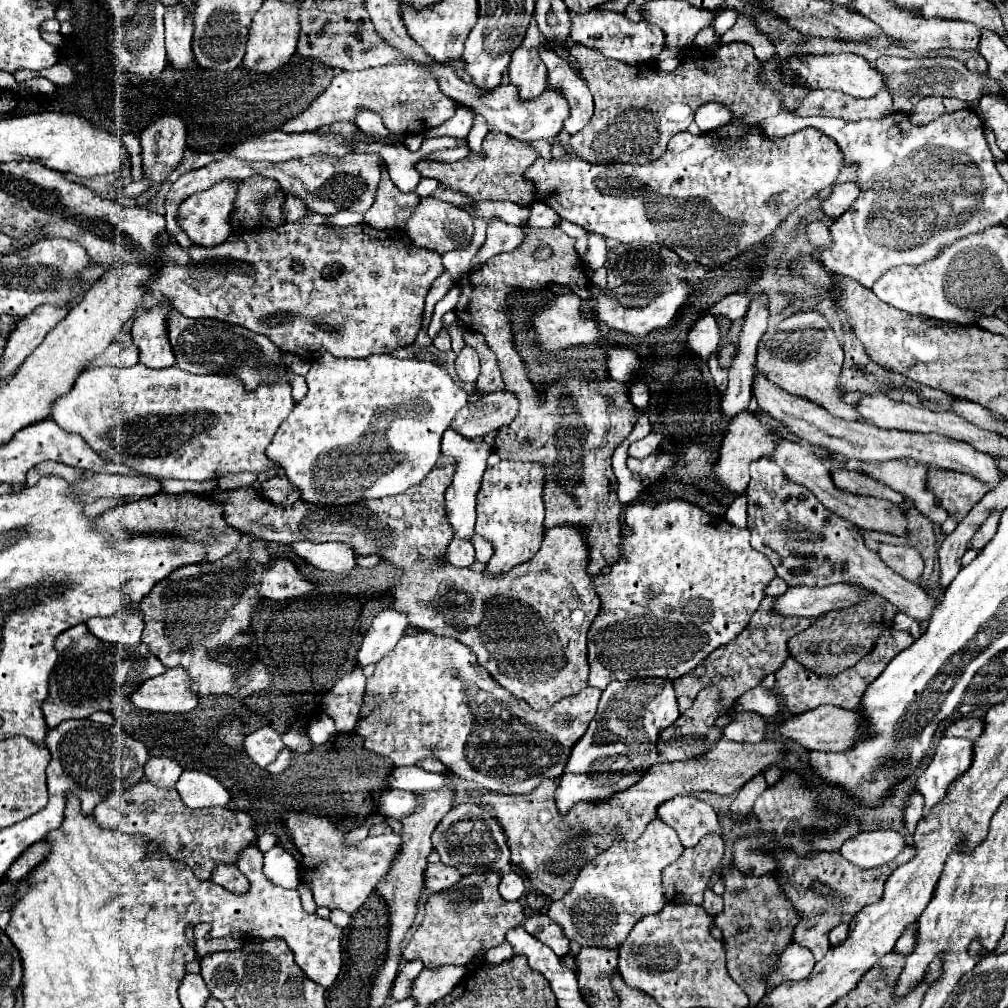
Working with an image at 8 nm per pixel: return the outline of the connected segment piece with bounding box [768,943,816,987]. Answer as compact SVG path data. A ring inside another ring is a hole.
M798 943L788 945L788 949L778 959L778 969L768 977L768 987L776 987L790 979L808 977L812 973L814 963L816 961L806 947L802 947Z

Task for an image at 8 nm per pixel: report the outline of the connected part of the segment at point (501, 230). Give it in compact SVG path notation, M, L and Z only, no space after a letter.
M492 217L488 221L488 235L484 245L480 247L480 251L476 253L476 257L470 263L470 269L480 269L480 265L484 265L484 261L488 261L490 257L504 253L504 251L512 251L520 245L520 241L524 239L524 229L516 227L516 225L508 225L498 217Z

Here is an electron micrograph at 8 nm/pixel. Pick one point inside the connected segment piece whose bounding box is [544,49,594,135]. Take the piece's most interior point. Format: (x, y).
(559, 76)

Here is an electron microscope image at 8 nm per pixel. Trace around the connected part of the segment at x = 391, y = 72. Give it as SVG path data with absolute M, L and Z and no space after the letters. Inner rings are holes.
M396 61L384 67L372 67L366 71L342 71L338 73L330 87L314 101L312 107L292 117L282 125L284 133L314 131L322 125L336 121L354 121L360 107L372 109L382 115L384 125L394 133L422 133L424 129L438 127L456 113L456 103L440 91L434 73L416 65L414 61Z

